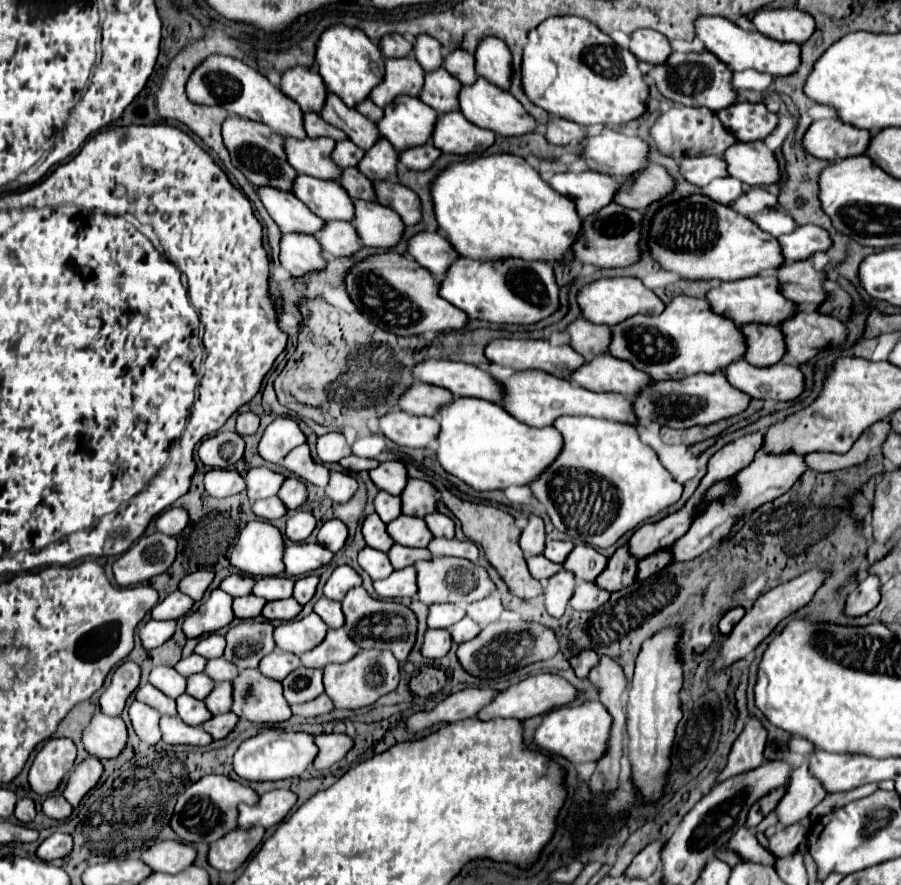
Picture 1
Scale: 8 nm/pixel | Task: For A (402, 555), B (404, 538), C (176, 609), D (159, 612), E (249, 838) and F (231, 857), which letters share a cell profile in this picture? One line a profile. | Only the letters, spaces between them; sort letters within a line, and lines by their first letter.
A
B
C D
E F

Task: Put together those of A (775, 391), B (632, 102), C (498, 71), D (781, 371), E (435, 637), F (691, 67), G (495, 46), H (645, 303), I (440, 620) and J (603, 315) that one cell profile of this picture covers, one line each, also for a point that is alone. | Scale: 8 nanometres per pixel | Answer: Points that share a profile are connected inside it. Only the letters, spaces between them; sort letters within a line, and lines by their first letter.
A D
B
C G
E
F
H J
I

